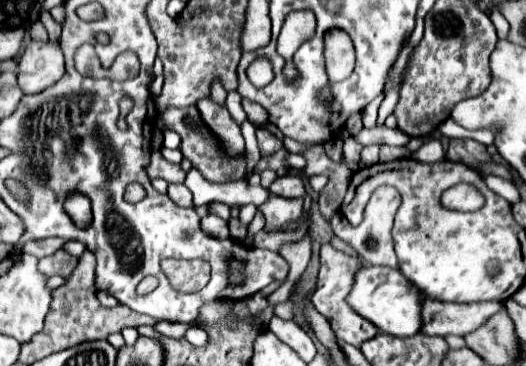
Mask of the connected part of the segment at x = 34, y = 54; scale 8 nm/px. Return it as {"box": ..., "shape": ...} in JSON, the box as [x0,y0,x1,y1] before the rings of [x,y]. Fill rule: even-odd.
{"box":[18,42,64,94],"shape":[[[30,42],[18,64],[18,84],[24,94],[40,94],[64,74],[62,50],[50,42]]]}

